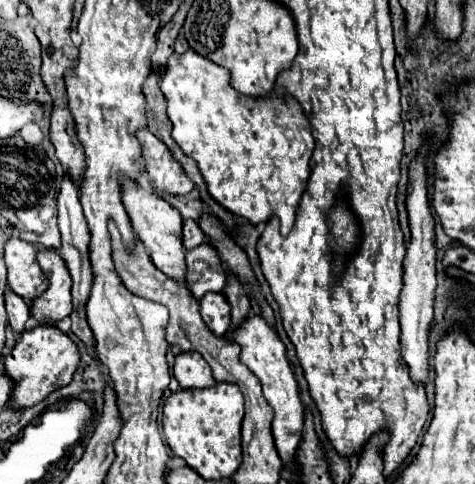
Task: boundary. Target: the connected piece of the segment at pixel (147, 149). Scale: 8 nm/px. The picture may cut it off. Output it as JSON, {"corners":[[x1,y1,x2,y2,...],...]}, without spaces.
{"corners":[[147,128,137,130,137,140,141,144,141,154,145,160,145,170,153,180,153,186,159,194,187,194,189,178,183,166,173,158,169,148]]}

